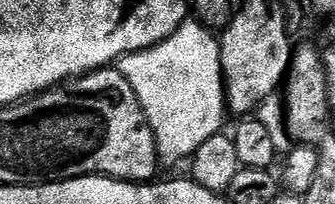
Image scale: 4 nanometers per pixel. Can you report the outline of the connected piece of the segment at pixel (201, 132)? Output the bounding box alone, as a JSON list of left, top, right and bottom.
[116,18,228,165]

